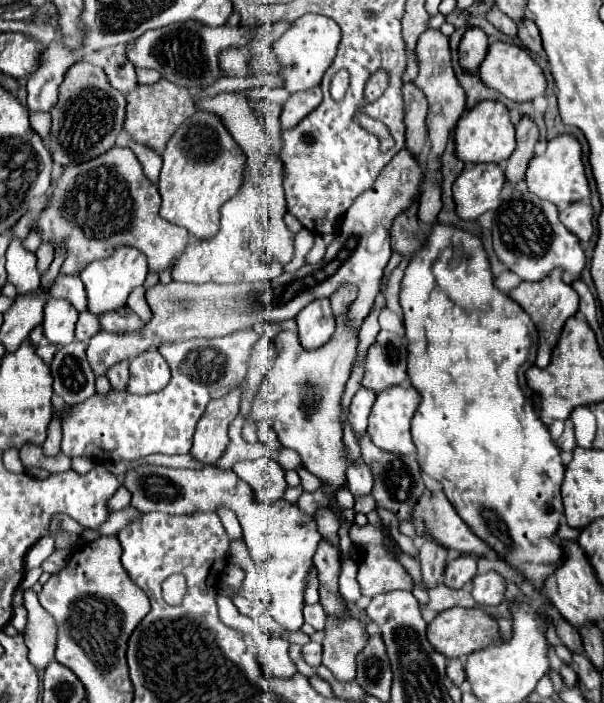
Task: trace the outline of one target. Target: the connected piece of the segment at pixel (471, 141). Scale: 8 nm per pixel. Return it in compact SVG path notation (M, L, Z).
M492 100L476 104L458 120L454 142L456 142L456 158L462 160L464 164L488 164L488 162L504 164L516 146L514 124L510 120L508 108L502 102Z

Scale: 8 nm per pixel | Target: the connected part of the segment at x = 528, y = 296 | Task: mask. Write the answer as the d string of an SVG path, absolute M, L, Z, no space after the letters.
M552 270L548 276L544 276L538 282L520 282L518 288L514 288L508 294L514 302L522 306L522 310L534 320L536 330L538 330L538 360L536 366L546 368L550 362L552 348L556 346L556 340L560 336L560 330L564 322L578 312L578 294L570 284L562 282L562 270Z

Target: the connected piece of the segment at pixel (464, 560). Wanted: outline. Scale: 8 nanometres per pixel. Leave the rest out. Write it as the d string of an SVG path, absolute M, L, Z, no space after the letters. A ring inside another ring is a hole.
M460 554L458 558L450 560L444 570L444 586L448 588L462 588L476 576L476 560L472 554Z

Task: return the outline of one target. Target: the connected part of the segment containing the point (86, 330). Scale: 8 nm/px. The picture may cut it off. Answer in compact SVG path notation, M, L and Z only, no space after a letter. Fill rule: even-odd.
M84 310L80 312L80 318L78 318L78 324L76 324L76 340L80 342L88 342L94 334L100 332L100 320L98 316L94 316L92 312Z

